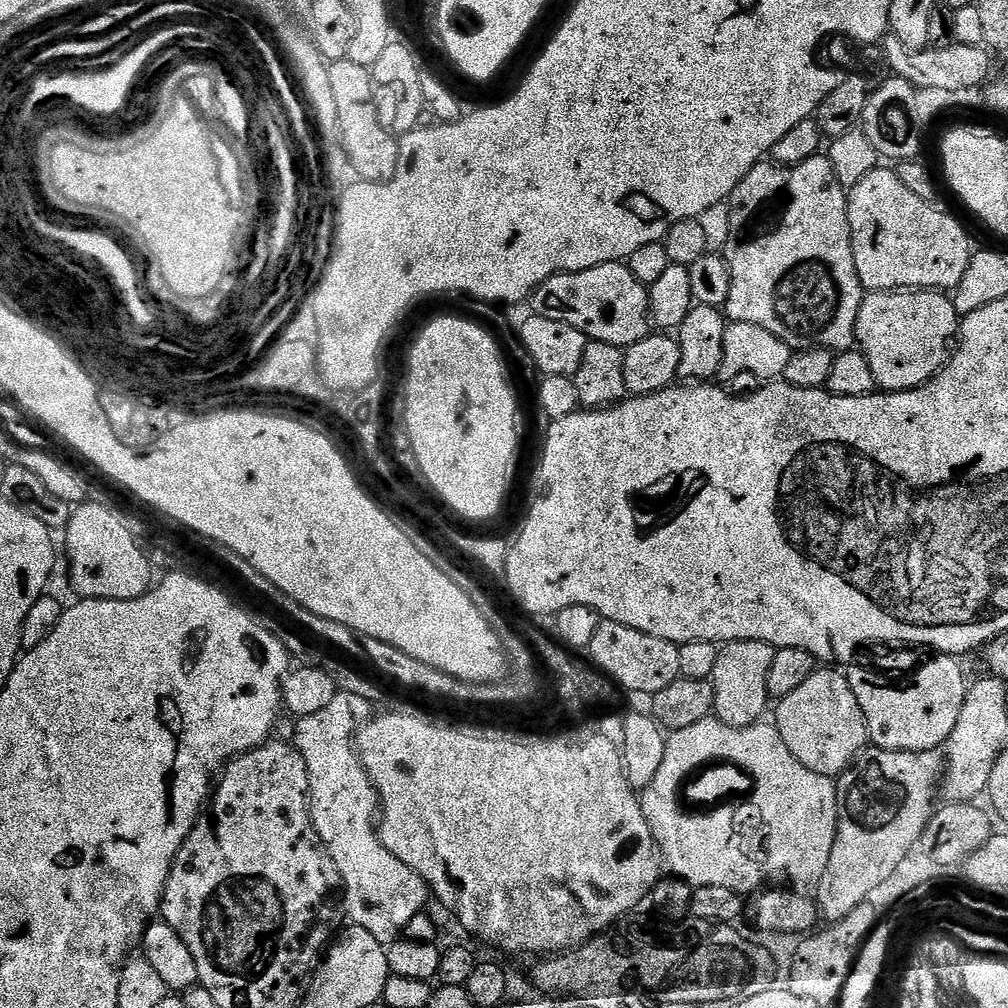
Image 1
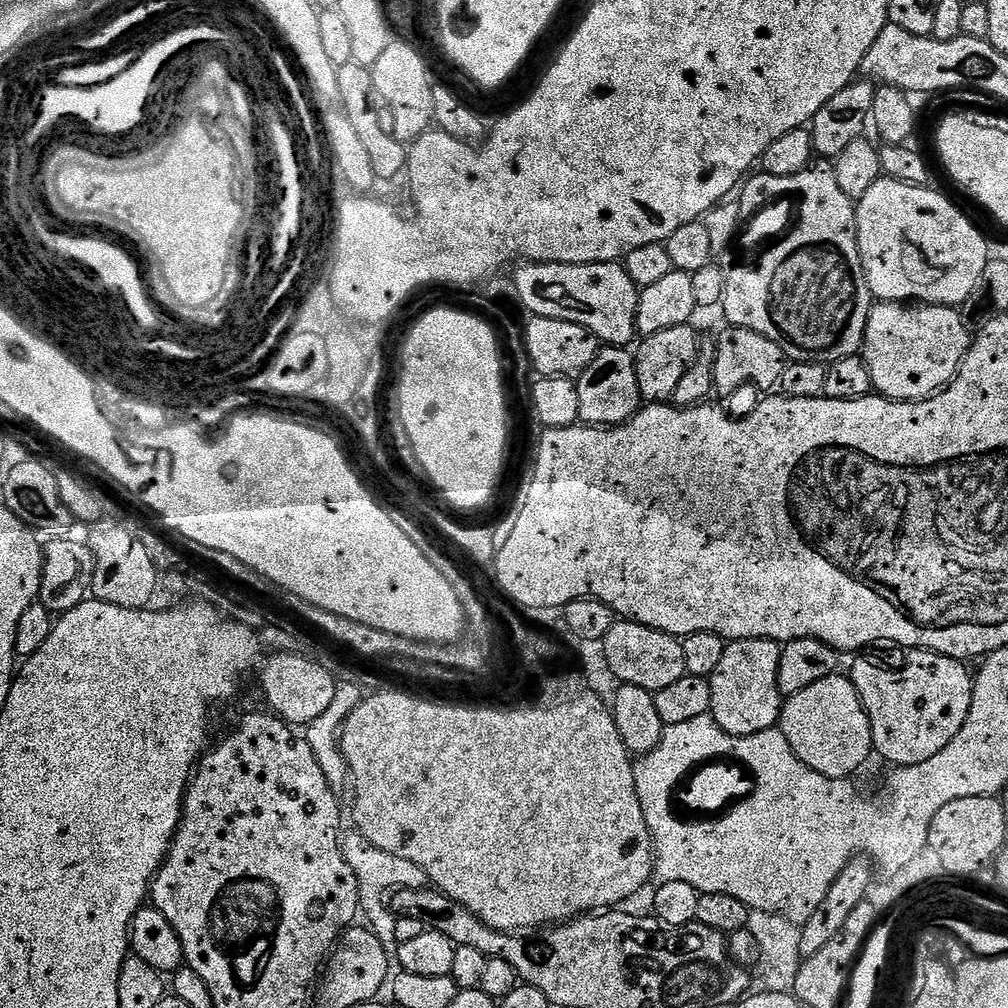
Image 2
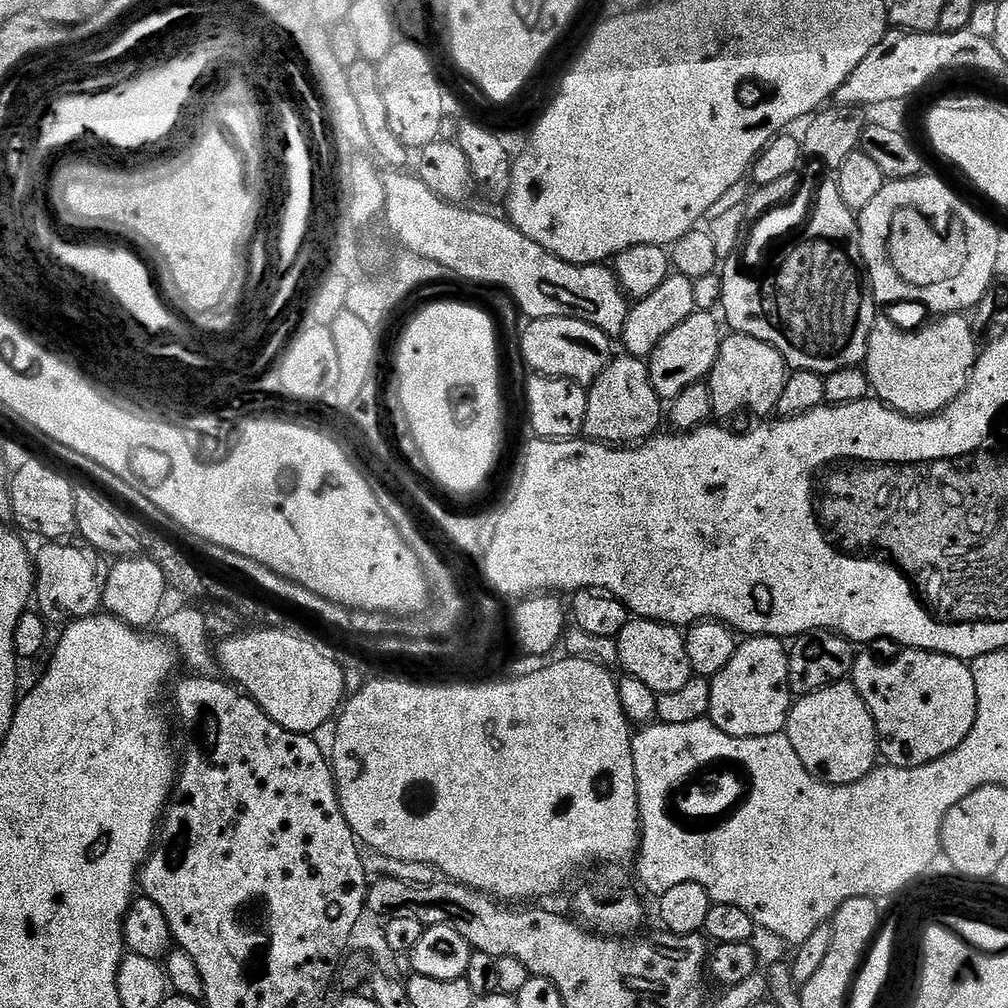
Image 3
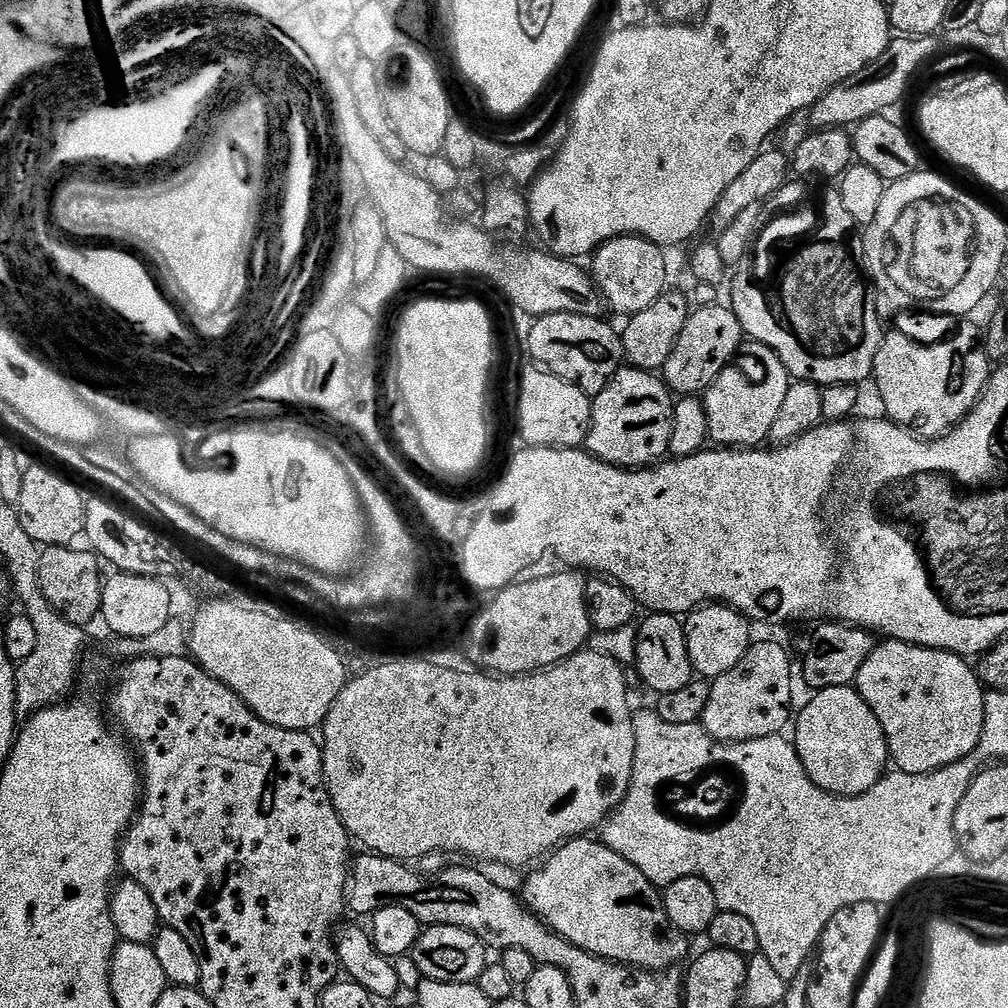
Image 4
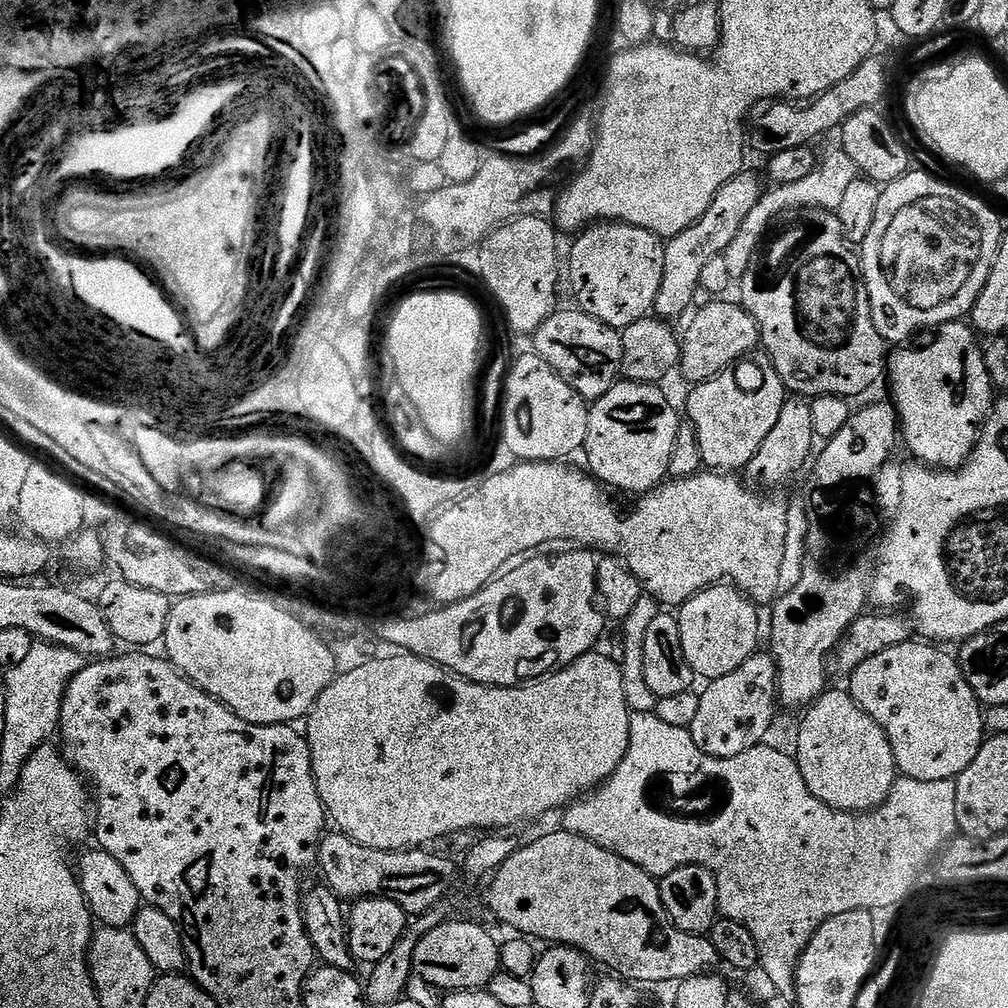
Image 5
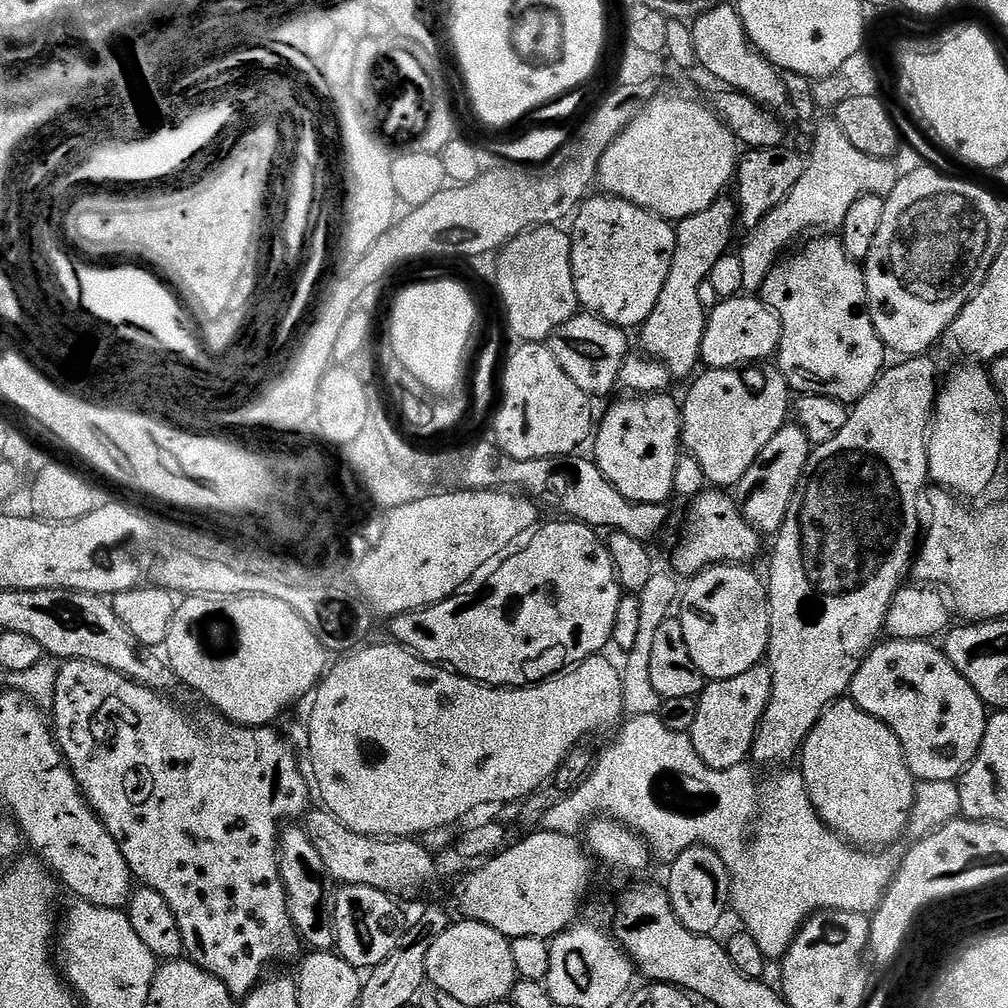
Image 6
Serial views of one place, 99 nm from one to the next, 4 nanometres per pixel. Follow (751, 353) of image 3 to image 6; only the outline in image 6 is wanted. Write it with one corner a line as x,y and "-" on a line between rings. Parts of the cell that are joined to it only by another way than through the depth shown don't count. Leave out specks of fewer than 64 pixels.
764,362
759,366
744,366
738,368
708,368
704,370
704,373
702,372
703,371
691,381
691,383
693,382
692,389
689,390
688,397
682,400
682,444
686,449
687,455
693,456
698,462
698,466
702,466
702,470
706,474
709,485
715,486
720,490
728,490
731,489
731,484
732,487
739,485
741,478
746,474
746,470
750,470
750,466
754,466
758,454
762,454
766,442
770,442
770,438
774,438
774,434
778,434
778,430
783,428
786,421
789,419
790,400
788,404
788,396
790,397
790,389
779,367
772,362

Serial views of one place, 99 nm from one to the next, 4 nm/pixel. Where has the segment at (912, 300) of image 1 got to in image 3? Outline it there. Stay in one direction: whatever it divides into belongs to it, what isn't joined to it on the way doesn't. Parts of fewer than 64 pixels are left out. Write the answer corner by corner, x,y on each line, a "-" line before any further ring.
944,314
933,319
936,320
933,324
928,324
917,332
907,332
892,320
876,319
870,330
870,346
862,365
868,376
868,387
874,393
875,399
895,412
917,418
943,412
946,406
950,406
950,402
957,400
962,390
966,390
978,355
976,336
972,333
972,324
968,318
964,314

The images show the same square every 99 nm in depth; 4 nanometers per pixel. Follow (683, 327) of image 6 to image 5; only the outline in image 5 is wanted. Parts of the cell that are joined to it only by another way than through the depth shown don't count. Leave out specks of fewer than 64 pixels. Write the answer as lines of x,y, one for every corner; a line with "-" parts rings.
741,170
737,176
730,178
730,182
726,182
726,186
722,186
722,190
714,194
714,202
710,202
706,214
702,214
698,222
694,222
665,243
666,266
654,309
657,317
673,318
672,316
680,316
692,308
694,290
701,288
702,270
706,270
706,265
713,258
724,255
730,242
734,242
742,222
746,222
750,210
758,206
758,202
765,194
766,184
763,179
760,181
754,173
748,171

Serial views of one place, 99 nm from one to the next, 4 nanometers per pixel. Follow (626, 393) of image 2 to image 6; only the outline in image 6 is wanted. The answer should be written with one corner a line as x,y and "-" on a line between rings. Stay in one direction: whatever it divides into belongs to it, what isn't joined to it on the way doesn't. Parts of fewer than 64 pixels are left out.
636,394
628,398
632,400
618,401
601,420
599,417
598,427
594,432
594,461
610,483
634,504
668,504
673,499
674,474
682,455
682,408
670,397
668,394

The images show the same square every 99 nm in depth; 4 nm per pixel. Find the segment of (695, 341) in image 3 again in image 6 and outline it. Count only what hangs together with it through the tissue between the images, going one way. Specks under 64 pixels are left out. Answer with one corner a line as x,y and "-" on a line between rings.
752,294
721,300
707,313
702,334
701,361
708,368
738,368
768,362
780,347
780,320
763,299

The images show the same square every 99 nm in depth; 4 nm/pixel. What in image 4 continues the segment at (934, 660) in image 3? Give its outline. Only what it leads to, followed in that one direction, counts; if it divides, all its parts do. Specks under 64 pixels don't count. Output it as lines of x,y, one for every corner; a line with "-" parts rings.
885,639
862,662
854,685
860,697
874,710
874,718
882,722
891,763
906,774
941,772
946,766
964,760
978,746
984,733
984,693
977,669
963,656
937,648
923,648
901,640

